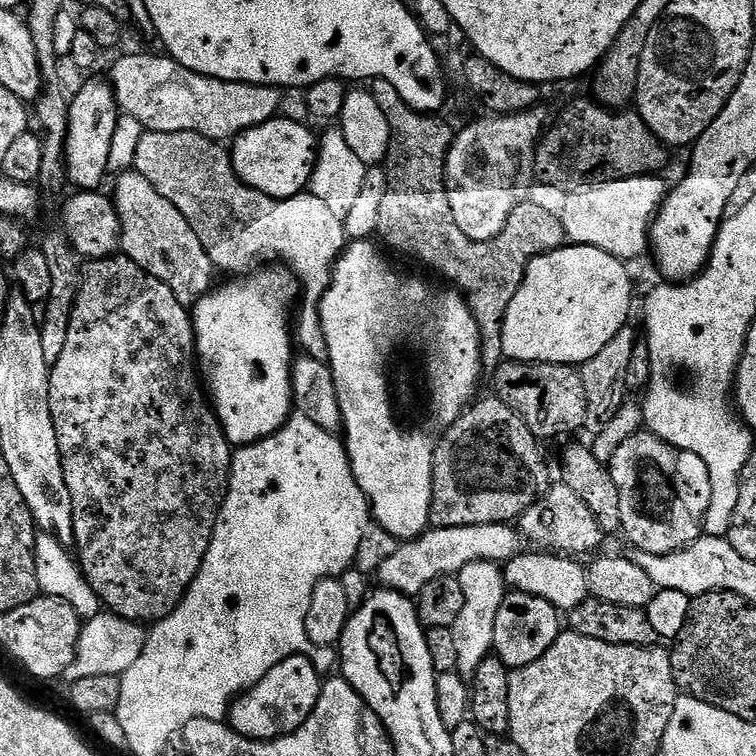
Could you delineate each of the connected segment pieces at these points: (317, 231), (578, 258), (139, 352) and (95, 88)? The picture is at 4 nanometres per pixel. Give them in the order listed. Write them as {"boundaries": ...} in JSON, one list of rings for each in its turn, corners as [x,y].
{"boundaries":[[[[145,131],[142,142],[138,142],[134,171],[142,174],[142,178],[146,178],[146,182],[150,182],[150,186],[154,186],[154,190],[158,190],[162,198],[167,198],[174,202],[174,206],[178,206],[182,218],[186,218],[194,234],[198,234],[198,242],[202,242],[213,269],[220,271],[221,268],[224,272],[232,272],[228,274],[244,274],[253,267],[251,264],[255,260],[260,260],[263,256],[273,256],[276,259],[273,261],[276,262],[288,260],[284,262],[293,277],[302,285],[303,291],[305,288],[308,292],[320,294],[328,283],[332,265],[346,247],[344,221],[341,216],[334,214],[334,210],[330,210],[330,206],[326,206],[326,202],[322,202],[322,198],[305,190],[294,198],[275,200],[246,186],[234,170],[231,151],[223,143],[202,134]]],[[[585,244],[565,246],[531,260],[528,263],[522,286],[518,286],[518,294],[514,294],[514,302],[510,302],[510,306],[506,310],[506,318],[502,326],[502,350],[505,357],[508,360],[521,360],[527,364],[583,366],[587,360],[594,358],[594,354],[598,354],[598,350],[602,350],[602,346],[606,346],[606,342],[610,342],[610,338],[614,338],[614,334],[618,334],[618,330],[622,330],[629,323],[628,311],[632,308],[632,280],[628,277],[628,268],[629,265],[625,261],[606,254],[606,250],[598,250],[594,246]]],[[[113,254],[105,260],[87,261],[80,274],[80,289],[70,318],[66,346],[48,374],[48,401],[50,414],[54,418],[54,430],[58,434],[60,465],[66,478],[66,490],[70,490],[74,556],[80,571],[90,582],[94,594],[98,594],[101,605],[114,615],[137,622],[155,622],[166,618],[179,606],[181,596],[194,582],[206,558],[206,550],[210,550],[214,526],[228,492],[228,475],[232,472],[234,455],[233,445],[229,444],[202,383],[196,354],[196,332],[192,329],[189,309],[174,298],[174,290],[170,290],[166,282],[158,282],[158,278],[142,270],[142,266],[128,256]]],[[[88,80],[71,97],[68,105],[68,137],[64,147],[64,161],[68,167],[71,187],[76,190],[96,190],[101,187],[104,175],[109,175],[110,141],[122,115],[116,105],[116,93],[111,83],[104,80]]]]}

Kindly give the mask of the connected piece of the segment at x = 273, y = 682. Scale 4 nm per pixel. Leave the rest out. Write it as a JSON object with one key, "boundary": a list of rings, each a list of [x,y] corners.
{"boundary":[[[308,657],[286,658],[231,705],[230,726],[239,736],[251,740],[276,740],[280,736],[289,736],[314,710],[321,683],[321,673],[316,671]]]}

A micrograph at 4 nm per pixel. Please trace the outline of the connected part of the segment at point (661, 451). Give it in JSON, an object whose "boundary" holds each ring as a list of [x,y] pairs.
{"boundary":[[[647,430],[626,438],[626,442],[618,446],[610,462],[610,471],[614,486],[618,486],[618,499],[622,505],[622,536],[633,544],[636,552],[670,554],[700,539],[706,510],[710,506],[710,474],[706,470],[696,472],[700,467],[700,460],[694,453],[683,452]]]}

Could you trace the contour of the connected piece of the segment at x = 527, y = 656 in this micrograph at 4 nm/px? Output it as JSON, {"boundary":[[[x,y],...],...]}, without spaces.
{"boundary":[[[512,590],[505,595],[502,607],[498,610],[498,619],[494,621],[492,650],[510,670],[530,666],[530,662],[538,662],[538,658],[542,658],[542,654],[554,646],[561,631],[561,613],[550,602],[546,602],[546,598]]]}

